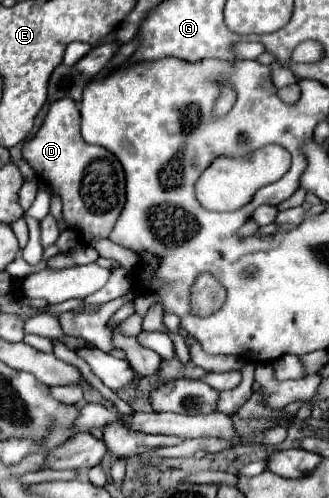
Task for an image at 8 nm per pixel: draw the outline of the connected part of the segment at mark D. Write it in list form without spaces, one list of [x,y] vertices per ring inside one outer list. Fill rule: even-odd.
[[[72,98],[56,100],[38,130],[38,134],[24,142],[22,156],[34,168],[40,180],[48,182],[54,192],[62,198],[64,220],[68,228],[76,230],[84,242],[90,238],[108,238],[112,232],[118,214],[124,208],[124,170],[114,154],[102,146],[90,146],[80,136],[80,112]],[[98,162],[98,182],[90,178],[84,182],[84,176],[90,174],[90,166]]]

